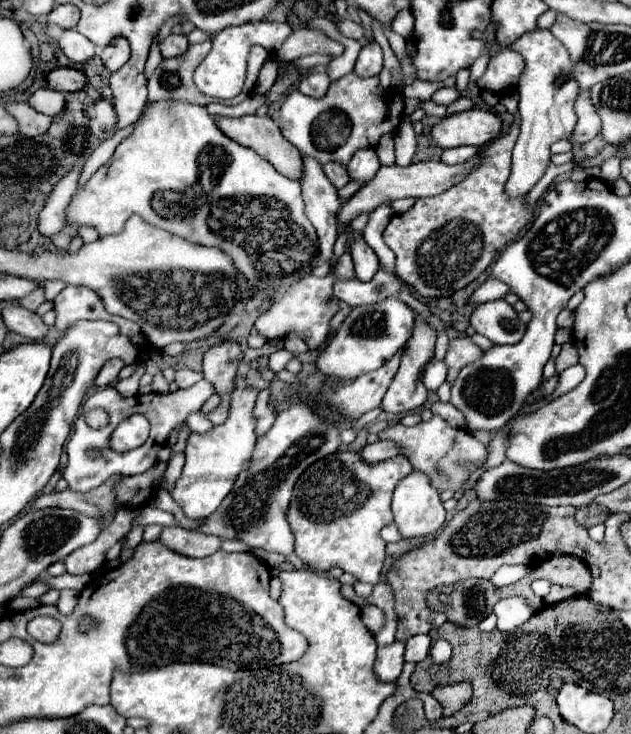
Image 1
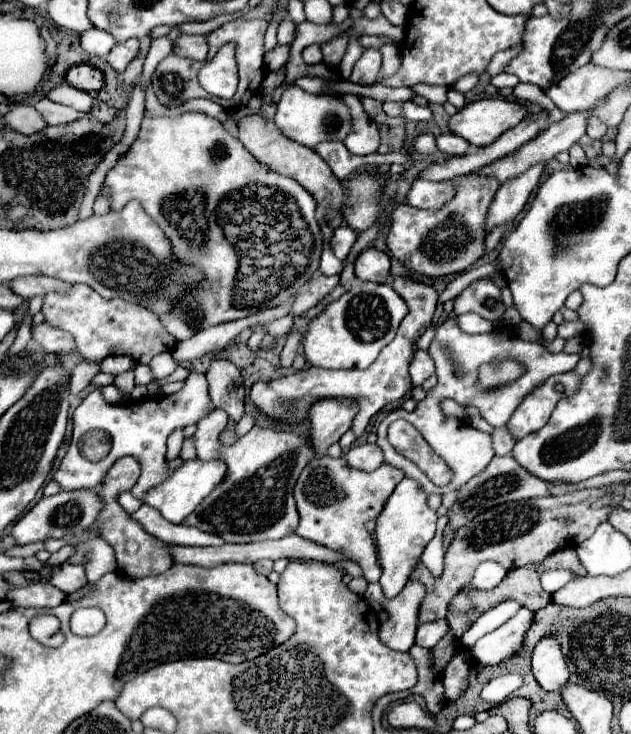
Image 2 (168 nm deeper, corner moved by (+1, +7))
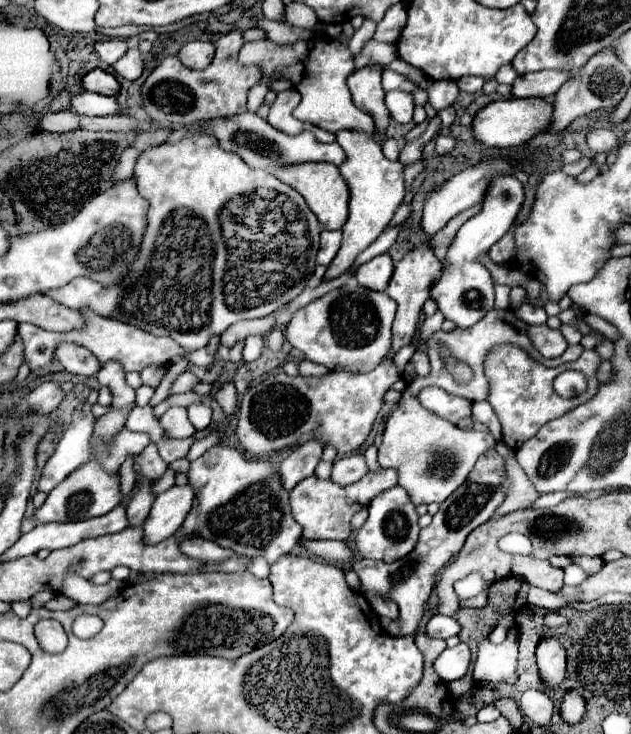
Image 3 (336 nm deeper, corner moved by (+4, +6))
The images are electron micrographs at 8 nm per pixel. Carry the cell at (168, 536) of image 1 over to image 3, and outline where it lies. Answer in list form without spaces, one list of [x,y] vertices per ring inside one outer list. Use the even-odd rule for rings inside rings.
[[[151,442],[135,460],[135,472],[143,472],[145,478],[161,478],[167,470],[167,464],[157,454],[157,444]]]

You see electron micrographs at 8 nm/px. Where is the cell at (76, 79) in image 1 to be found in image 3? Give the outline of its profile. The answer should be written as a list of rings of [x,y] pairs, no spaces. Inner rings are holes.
[[[93,70],[83,78],[83,86],[89,92],[97,92],[97,94],[105,94],[105,96],[117,96],[119,94],[119,80],[105,72],[105,70]]]

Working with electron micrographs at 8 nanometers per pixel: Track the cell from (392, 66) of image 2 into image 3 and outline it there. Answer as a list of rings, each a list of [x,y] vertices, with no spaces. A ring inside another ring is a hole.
[[[385,70],[385,72],[383,72],[383,88],[385,88],[385,92],[389,92],[389,90],[405,90],[405,92],[413,92],[413,90],[417,90],[419,86],[417,86],[415,82],[411,82],[411,80],[409,80],[407,76],[403,76],[403,74]]]

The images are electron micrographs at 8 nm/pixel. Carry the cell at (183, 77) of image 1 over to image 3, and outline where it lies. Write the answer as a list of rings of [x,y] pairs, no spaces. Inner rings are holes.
[[[233,30],[223,34],[217,40],[217,54],[209,68],[205,70],[191,70],[181,64],[177,56],[167,56],[145,80],[141,94],[143,106],[151,120],[159,124],[175,124],[185,126],[199,120],[209,118],[227,118],[235,114],[243,114],[247,108],[247,92],[251,86],[257,84],[259,70],[257,66],[241,66],[237,62],[239,48],[243,46],[241,32]]]

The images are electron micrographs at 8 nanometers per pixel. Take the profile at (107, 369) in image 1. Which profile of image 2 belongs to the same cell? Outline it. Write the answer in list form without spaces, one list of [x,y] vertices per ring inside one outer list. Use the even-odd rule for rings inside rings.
[[[82,361],[74,367],[72,379],[70,379],[70,389],[74,395],[78,395],[84,387],[90,385],[90,381],[100,373],[100,361]]]

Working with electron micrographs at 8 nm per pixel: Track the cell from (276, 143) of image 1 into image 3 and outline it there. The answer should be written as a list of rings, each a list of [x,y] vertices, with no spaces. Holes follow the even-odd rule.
[[[311,162],[311,164],[299,164],[299,166],[287,166],[279,168],[273,172],[275,178],[281,182],[289,184],[295,188],[307,202],[307,206],[313,210],[317,220],[325,230],[339,230],[347,222],[349,214],[349,188],[345,178],[341,178],[341,172],[333,164],[321,164],[321,162]]]

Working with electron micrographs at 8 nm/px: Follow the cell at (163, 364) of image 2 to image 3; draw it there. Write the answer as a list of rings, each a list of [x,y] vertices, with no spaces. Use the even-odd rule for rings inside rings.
[[[161,364],[161,366],[147,366],[147,368],[141,372],[141,382],[143,382],[145,386],[157,388],[165,372],[167,372],[167,364]]]

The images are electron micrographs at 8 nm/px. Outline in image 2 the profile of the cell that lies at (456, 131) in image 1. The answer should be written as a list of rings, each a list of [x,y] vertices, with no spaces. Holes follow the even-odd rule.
[[[500,97],[480,99],[464,105],[456,115],[452,115],[448,129],[450,133],[464,137],[470,145],[486,147],[506,129],[518,125],[526,113],[526,107]]]

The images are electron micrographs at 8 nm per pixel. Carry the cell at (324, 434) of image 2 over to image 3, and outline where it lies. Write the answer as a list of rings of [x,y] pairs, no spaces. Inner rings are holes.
[[[313,440],[313,442],[301,444],[299,448],[295,448],[293,454],[289,454],[277,466],[277,474],[279,474],[287,492],[291,492],[293,486],[297,486],[297,482],[301,482],[303,478],[313,476],[315,466],[319,464],[321,452],[323,452],[323,446]]]

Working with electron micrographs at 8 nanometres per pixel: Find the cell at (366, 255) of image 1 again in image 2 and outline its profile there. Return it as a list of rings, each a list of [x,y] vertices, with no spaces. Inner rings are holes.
[[[368,247],[356,259],[356,277],[362,281],[384,283],[390,275],[390,257],[384,251]]]

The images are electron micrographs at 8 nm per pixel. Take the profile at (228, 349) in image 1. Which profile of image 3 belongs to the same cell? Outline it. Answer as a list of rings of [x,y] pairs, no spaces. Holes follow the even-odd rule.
[[[229,382],[229,384],[223,384],[217,392],[215,392],[215,400],[221,404],[225,416],[233,416],[235,410],[237,410],[237,390],[235,386]]]

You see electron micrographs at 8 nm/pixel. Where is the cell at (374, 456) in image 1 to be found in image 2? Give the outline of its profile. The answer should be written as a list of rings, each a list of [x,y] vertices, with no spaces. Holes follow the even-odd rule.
[[[362,443],[362,445],[350,447],[350,451],[346,453],[346,461],[354,469],[374,471],[374,469],[378,469],[382,465],[384,455],[380,453],[380,447],[376,443]]]

